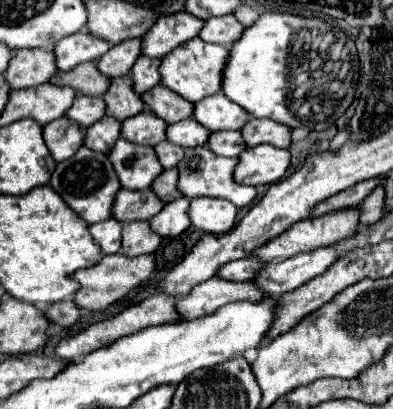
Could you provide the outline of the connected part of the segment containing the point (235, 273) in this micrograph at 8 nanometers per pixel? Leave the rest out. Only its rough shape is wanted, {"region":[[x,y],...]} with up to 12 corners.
{"region":[[245,258],[225,264],[217,276],[229,282],[251,280],[259,260]]}

